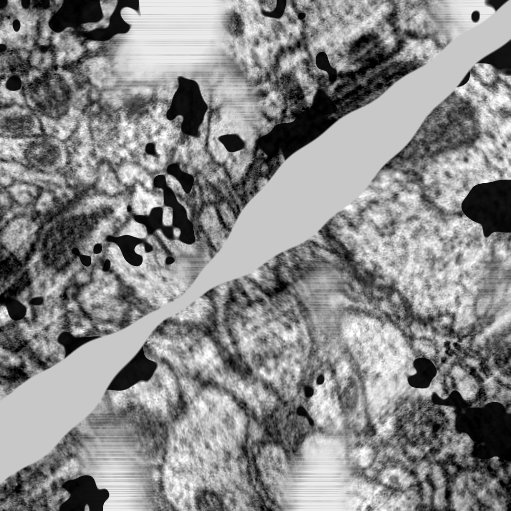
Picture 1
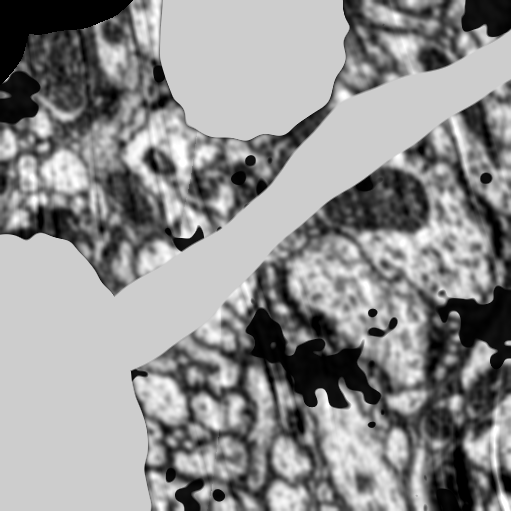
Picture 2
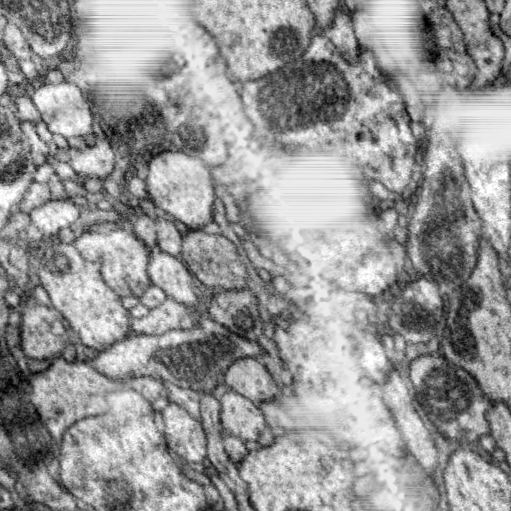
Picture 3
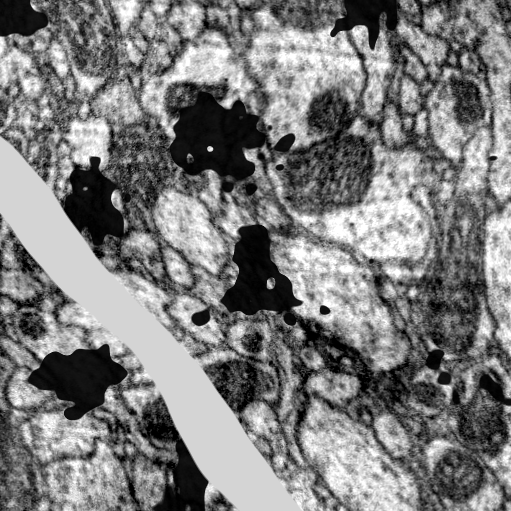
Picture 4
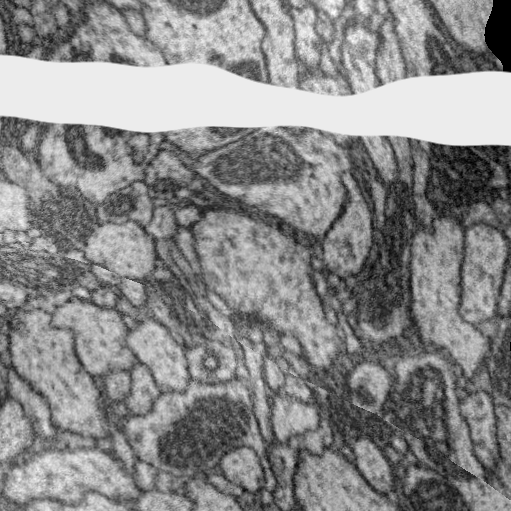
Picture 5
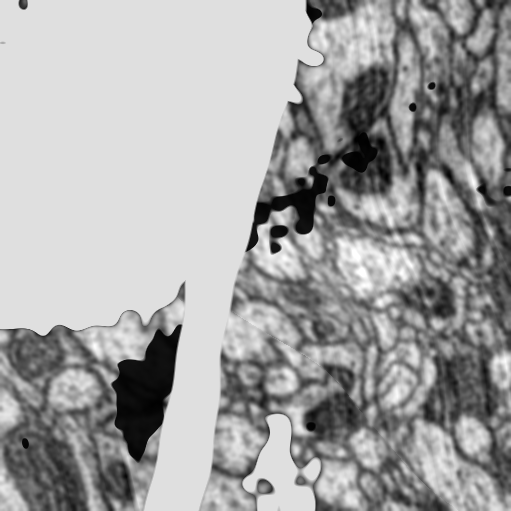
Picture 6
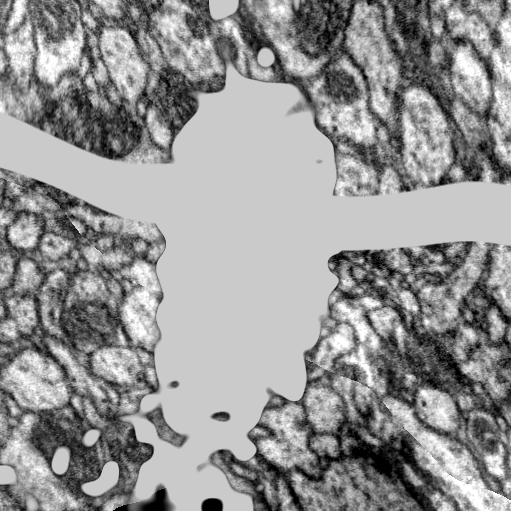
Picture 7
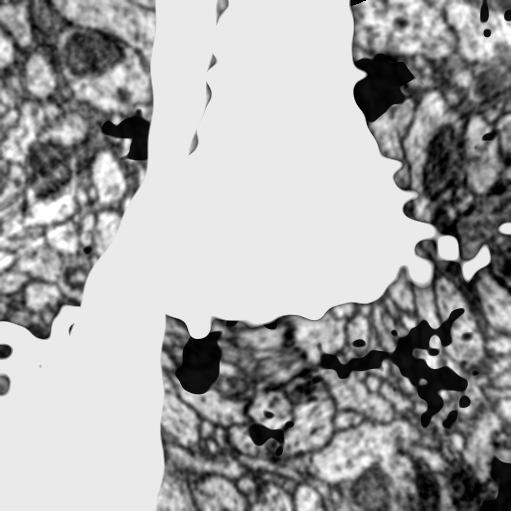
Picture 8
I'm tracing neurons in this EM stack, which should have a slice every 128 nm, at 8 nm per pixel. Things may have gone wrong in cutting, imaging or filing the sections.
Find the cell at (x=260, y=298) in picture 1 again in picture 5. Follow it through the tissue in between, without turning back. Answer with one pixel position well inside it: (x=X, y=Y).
(x=117, y=384)

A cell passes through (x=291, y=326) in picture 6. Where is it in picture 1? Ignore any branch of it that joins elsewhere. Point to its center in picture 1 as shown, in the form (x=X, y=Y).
(x=210, y=222)

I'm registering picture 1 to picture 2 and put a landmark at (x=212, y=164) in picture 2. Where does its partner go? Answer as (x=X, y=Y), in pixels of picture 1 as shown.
(x=275, y=81)

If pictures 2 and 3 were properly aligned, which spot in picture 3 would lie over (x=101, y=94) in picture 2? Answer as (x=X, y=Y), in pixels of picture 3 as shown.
(x=73, y=2)

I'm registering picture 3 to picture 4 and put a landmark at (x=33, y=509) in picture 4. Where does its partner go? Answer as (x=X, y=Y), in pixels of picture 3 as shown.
(x=53, y=473)

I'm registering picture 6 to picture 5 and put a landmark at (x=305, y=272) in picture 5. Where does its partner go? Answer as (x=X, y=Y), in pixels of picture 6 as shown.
(x=424, y=262)

